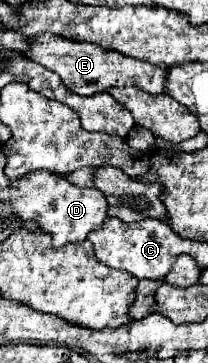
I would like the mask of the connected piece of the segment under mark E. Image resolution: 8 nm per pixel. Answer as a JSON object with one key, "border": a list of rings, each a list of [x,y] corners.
{"border":[[[42,32],[42,36],[28,36],[28,40],[30,40],[30,48],[24,52],[24,56],[42,64],[44,68],[56,72],[62,78],[64,86],[70,92],[76,92],[80,96],[94,96],[94,94],[106,92],[108,88],[122,88],[122,86],[136,86],[154,96],[164,92],[166,68],[162,68],[162,66],[126,58],[120,52],[104,50],[96,44],[64,40],[50,32]]]}

